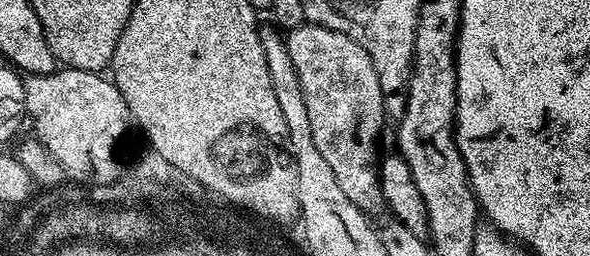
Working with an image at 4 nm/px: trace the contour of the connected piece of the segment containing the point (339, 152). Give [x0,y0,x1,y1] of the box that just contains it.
[285,24,387,212]

